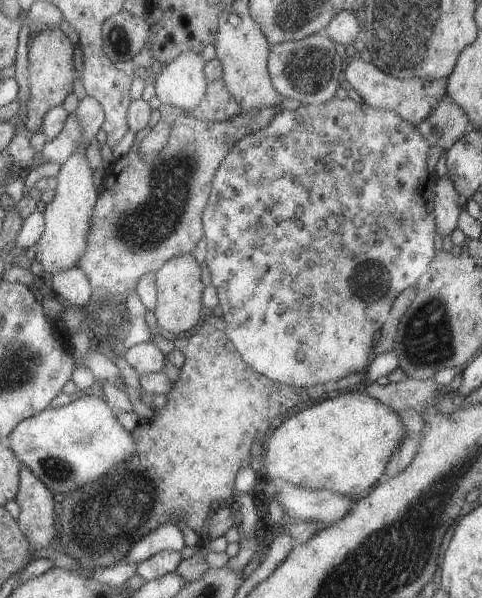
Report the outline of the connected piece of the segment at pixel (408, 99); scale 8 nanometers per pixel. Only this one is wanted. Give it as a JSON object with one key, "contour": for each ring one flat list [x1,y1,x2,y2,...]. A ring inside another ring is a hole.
{"contour":[[348,59,348,63,344,64,342,77,350,83,351,88,365,104,376,109,392,110,398,117,415,126,429,116,429,113,438,105,442,97,446,97,447,93,446,80,419,77,401,80,384,73,372,65,372,62,366,63,360,59,354,59,354,61]]}

